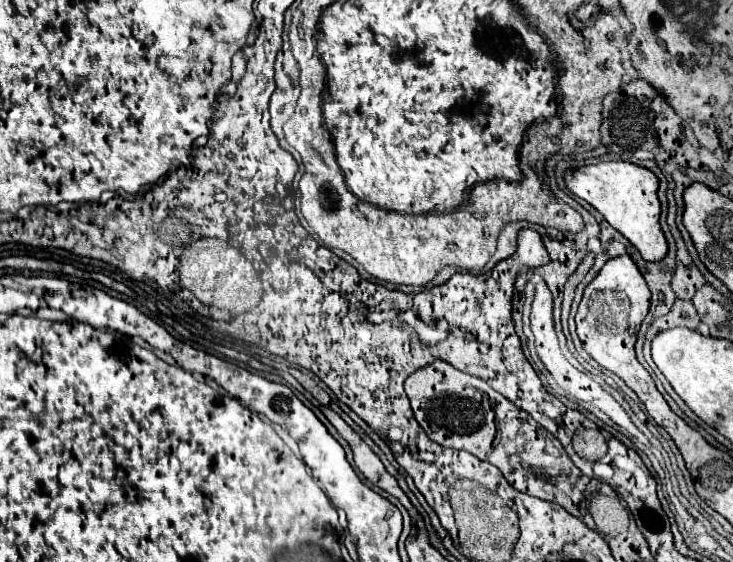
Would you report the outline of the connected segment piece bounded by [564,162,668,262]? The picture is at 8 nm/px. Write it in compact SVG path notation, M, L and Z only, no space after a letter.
M598 162L578 170L568 170L564 180L568 190L592 204L612 228L638 248L646 262L658 262L666 256L668 242L660 228L660 200L656 196L660 180L648 168L632 162Z

